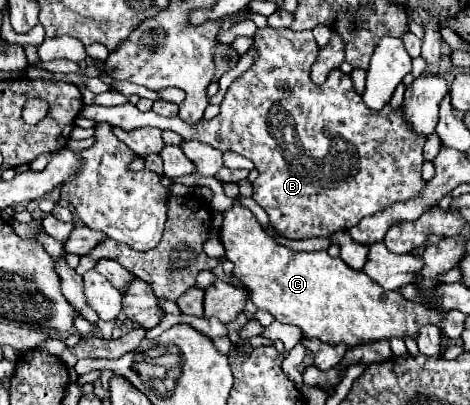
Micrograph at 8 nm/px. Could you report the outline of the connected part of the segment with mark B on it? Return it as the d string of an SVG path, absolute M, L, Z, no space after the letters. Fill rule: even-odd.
M267 26L265 30L255 32L253 46L259 50L259 58L249 72L229 86L229 96L223 96L219 116L213 120L187 124L179 116L163 118L153 110L139 112L133 104L113 108L85 106L81 116L95 122L109 122L123 130L135 130L143 126L173 130L183 138L199 140L221 152L231 150L253 160L255 168L259 170L259 178L253 182L253 200L269 214L271 226L287 238L327 238L337 230L353 228L365 216L373 216L395 202L411 200L421 194L423 186L427 186L427 182L421 178L421 166L425 162L423 146L427 140L415 134L413 126L403 114L403 106L395 110L389 104L379 112L371 110L363 102L361 94L357 94L353 88L351 76L343 74L341 70L333 70L323 84L311 82L309 74L315 58L319 56L319 46L309 30L293 32L289 28L273 30Z

